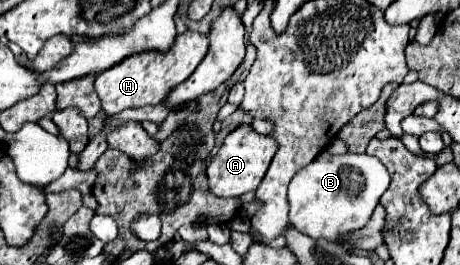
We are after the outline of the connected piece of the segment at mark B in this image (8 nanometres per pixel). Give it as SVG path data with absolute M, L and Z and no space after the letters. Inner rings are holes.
M323 152L315 162L307 164L289 184L289 220L291 224L315 238L335 242L353 230L359 230L371 218L379 198L389 188L387 168L369 154L329 154ZM363 192L363 196L359 196Z

